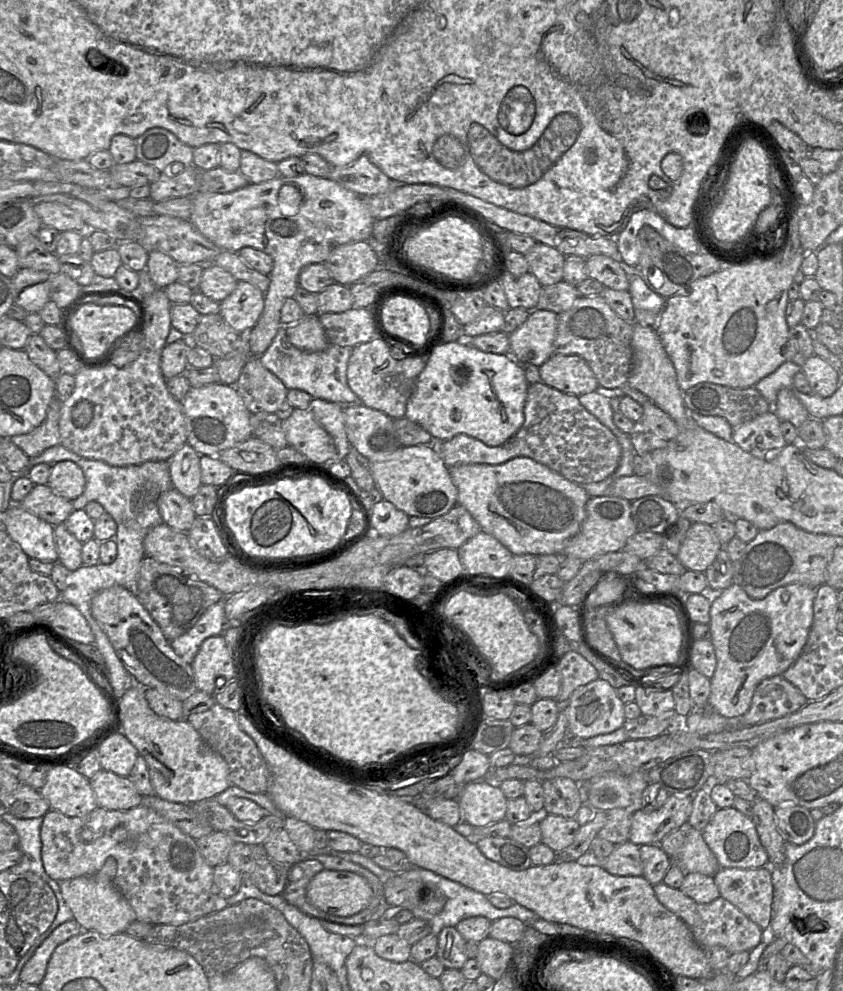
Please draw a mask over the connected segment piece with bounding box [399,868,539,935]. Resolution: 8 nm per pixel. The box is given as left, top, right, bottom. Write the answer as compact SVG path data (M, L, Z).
M411 868L399 873L399 875L407 880L421 880L426 884L433 884L444 894L446 898L445 906L443 907L442 911L436 915L429 914L423 911L421 908L412 909L414 918L428 921L431 926L430 934L433 935L438 935L444 927L455 927L460 921L475 916L483 916L490 921L496 921L504 917L513 917L521 920L526 925L532 924L534 921L539 919L536 913L517 903L506 909L498 909L490 903L486 895L471 890L457 882L424 868Z

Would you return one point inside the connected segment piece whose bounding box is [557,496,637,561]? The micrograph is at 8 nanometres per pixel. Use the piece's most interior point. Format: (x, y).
(608, 524)

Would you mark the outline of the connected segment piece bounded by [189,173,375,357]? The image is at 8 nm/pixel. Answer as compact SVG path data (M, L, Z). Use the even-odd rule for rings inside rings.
M302 173L300 175L294 177L285 177L282 175L278 175L277 177L267 180L258 184L248 184L243 188L237 189L235 191L229 193L208 193L208 192L197 192L193 196L191 196L192 200L192 213L189 218L189 222L207 239L217 245L220 249L238 252L240 249L244 247L252 247L257 250L261 250L266 254L270 255L273 259L273 269L269 274L270 277L270 285L268 290L265 292L265 302L263 312L256 323L256 325L247 332L248 339L248 350L250 351L250 356L260 357L270 346L277 332L283 326L281 324L280 319L280 311L283 306L283 303L286 299L294 297L294 294L299 286L299 275L302 269L310 264L315 263L324 263L330 252L343 244L355 243L359 241L367 241L369 236L371 235L373 224L375 222L374 217L371 215L369 209L366 206L366 198L362 197L350 191L337 182L333 181L328 177L316 177L313 175L309 175L307 173Z

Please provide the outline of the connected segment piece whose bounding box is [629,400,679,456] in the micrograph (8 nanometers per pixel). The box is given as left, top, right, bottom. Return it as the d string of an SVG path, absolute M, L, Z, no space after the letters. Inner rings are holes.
M651 400L642 405L643 415L634 423L629 435L636 455L645 455L656 449L665 448L678 433L675 421Z

